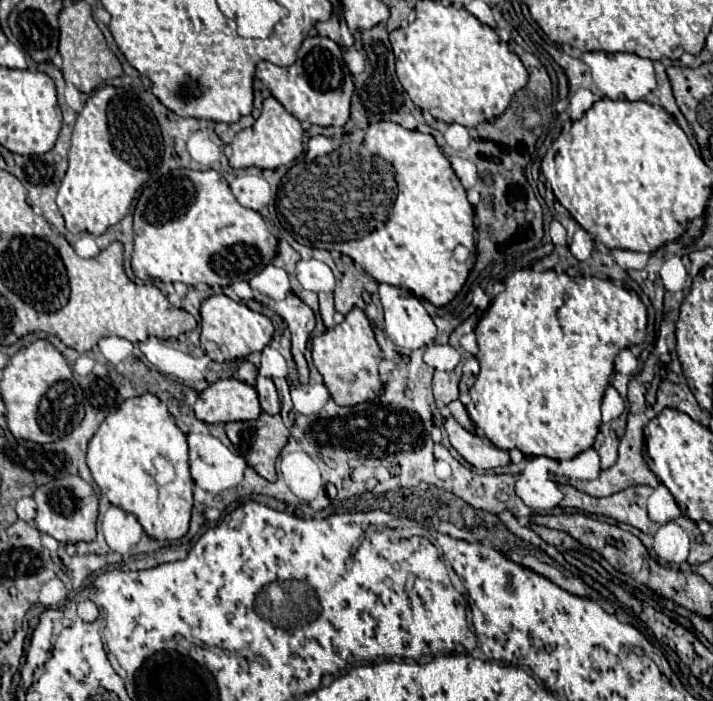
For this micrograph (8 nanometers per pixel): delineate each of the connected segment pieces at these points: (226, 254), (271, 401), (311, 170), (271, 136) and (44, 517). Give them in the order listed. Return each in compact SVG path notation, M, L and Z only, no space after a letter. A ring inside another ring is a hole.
M175 169L151 183L147 183L141 191L141 201L137 201L133 213L135 225L133 273L139 279L161 279L165 283L187 283L187 285L221 285L227 287L237 279L249 281L257 271L263 271L277 253L277 237L269 231L265 219L253 211L243 207L231 193L227 181L213 169L209 171L191 171L191 169Z
M259 375L257 383L255 383L255 389L257 389L257 395L259 395L261 409L269 415L277 415L281 411L281 401L279 401L279 393L277 393L273 381L269 377Z
M381 121L381 123L373 123L365 133L363 139L361 137L341 137L341 139L333 139L333 137L323 137L323 135L315 135L309 139L307 143L307 153L305 157L301 157L281 179L279 183L279 191L277 191L277 199L275 199L275 211L277 217L281 221L281 225L287 229L287 233L301 245L307 247L319 247L319 249L327 249L327 251L339 251L343 255L349 255L365 273L369 273L377 283L387 283L393 287L403 287L413 291L413 295L417 295L419 299L427 299L433 305L447 305L465 285L467 277L469 277L469 269L475 261L475 227L473 227L473 207L467 201L465 189L461 185L461 181L457 179L449 159L441 153L441 149L437 147L433 135L425 135L421 131L409 131L403 129L397 123L389 123L389 121ZM457 245L463 245L471 251L471 257L465 263L457 263L453 257L453 249Z
M269 97L263 101L261 117L253 123L253 127L247 127L235 135L231 143L231 151L233 153L229 157L229 165L233 169L245 169L245 167L277 169L281 165L289 165L303 151L301 123L293 115L289 115L275 97Z
M67 475L67 477L55 479L47 485L37 487L33 499L37 503L35 527L41 533L47 533L61 543L79 543L79 541L93 541L95 539L97 495L93 493L91 485L85 483L79 475Z

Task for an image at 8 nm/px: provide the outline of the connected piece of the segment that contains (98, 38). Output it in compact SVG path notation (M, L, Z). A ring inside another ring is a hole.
M75 1L59 13L59 53L63 57L61 73L67 83L73 83L81 93L91 93L99 83L121 77L123 69L119 59L109 51L105 37L91 15L91 5L87 1Z

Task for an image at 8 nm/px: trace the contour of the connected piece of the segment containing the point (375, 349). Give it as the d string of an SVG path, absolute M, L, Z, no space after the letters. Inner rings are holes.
M353 307L345 315L343 323L315 337L311 341L311 355L313 355L313 365L323 375L325 387L329 389L337 405L357 405L369 399L377 399L377 395L381 395L383 383L379 381L377 373L377 367L381 363L381 349L375 341L369 319L359 307Z

